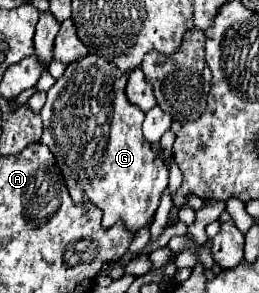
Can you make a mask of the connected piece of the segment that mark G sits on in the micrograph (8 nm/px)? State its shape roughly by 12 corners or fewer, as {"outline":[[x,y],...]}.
{"outline":[[68,64],[40,112],[74,204],[136,236],[168,168],[126,74]]}

